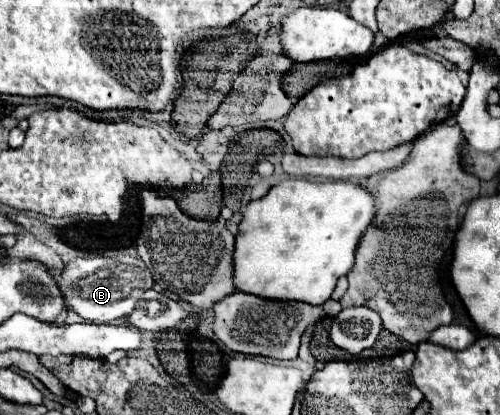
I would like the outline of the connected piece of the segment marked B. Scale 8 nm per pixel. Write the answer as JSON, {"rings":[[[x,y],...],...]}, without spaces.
{"rings":[[[137,257],[71,259],[63,269],[49,267],[49,273],[67,301],[65,307],[89,323],[111,323],[113,319],[127,317],[135,307],[135,301],[153,287],[151,271]]]}

